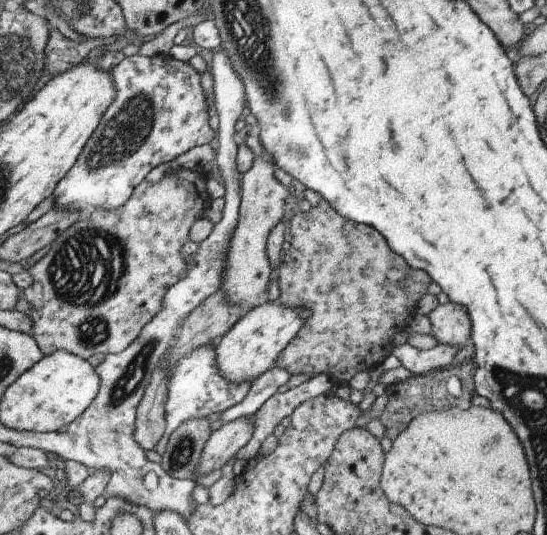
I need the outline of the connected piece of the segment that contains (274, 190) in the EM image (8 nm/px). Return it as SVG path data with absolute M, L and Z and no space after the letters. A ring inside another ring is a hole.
M263 152L261 158L254 158L252 167L245 172L240 182L241 202L238 223L229 241L224 260L224 269L220 274L219 288L224 293L228 305L241 307L245 312L259 306L259 296L265 292L276 269L270 263L267 254L267 241L274 226L282 220L288 188L280 184L273 176L275 166L272 159Z

